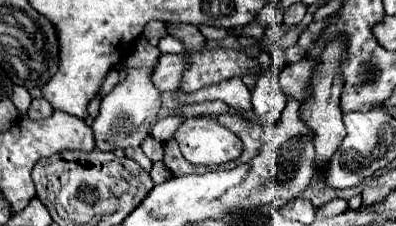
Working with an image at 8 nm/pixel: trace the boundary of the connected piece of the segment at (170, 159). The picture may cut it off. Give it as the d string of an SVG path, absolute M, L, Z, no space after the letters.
M173 140L165 142L165 160L163 160L163 162L169 166L169 170L173 172L173 176L203 174L203 172L211 170L211 168L207 168L207 166L193 166L193 164L189 164L189 162L183 158L183 154L179 152L179 146L177 146Z

